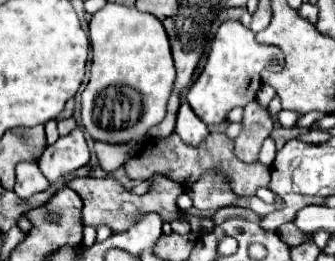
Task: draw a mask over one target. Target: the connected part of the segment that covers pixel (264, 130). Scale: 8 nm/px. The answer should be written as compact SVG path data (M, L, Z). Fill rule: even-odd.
M252 101L244 107L242 117L242 131L234 139L236 145L236 157L244 163L254 163L258 159L258 151L262 147L262 141L272 133L274 121L268 113L268 107L260 105L258 101Z

